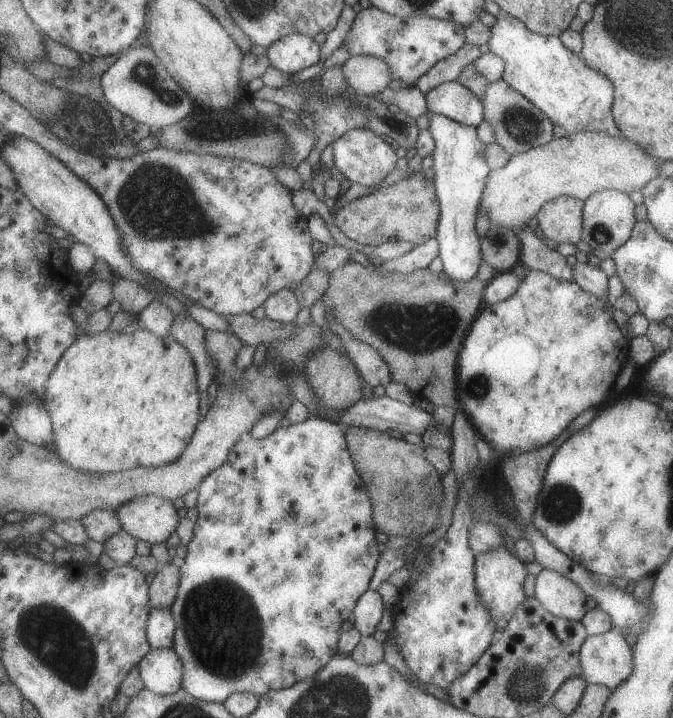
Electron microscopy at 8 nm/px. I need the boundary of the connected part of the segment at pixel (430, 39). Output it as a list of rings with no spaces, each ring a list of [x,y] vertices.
[[[374,5],[361,10],[355,17],[342,45],[352,56],[365,55],[382,58],[391,67],[391,76],[407,86],[417,86],[417,80],[425,76],[440,60],[457,54],[466,43],[466,27],[432,17],[397,17]]]

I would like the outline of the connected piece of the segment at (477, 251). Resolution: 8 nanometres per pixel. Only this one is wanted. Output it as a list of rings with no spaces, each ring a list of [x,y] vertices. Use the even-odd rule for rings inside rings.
[[[430,114],[429,130],[436,140],[432,178],[436,182],[442,210],[438,240],[444,272],[455,282],[469,282],[477,276],[483,262],[482,240],[477,234],[477,214],[490,174],[488,147],[479,136],[479,128],[442,114]]]

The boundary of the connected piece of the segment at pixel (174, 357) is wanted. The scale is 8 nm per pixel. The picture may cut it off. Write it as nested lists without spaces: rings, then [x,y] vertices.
[[[142,326],[129,334],[111,330],[93,335],[82,332],[47,382],[45,404],[55,428],[53,445],[64,462],[87,473],[121,473],[176,462],[190,446],[200,423],[199,387],[195,358],[172,335],[159,336]]]

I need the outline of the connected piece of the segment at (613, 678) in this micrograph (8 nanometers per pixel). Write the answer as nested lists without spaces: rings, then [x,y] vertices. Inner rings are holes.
[[[615,629],[586,636],[578,654],[582,678],[587,683],[613,690],[633,670],[631,650],[623,635]]]

